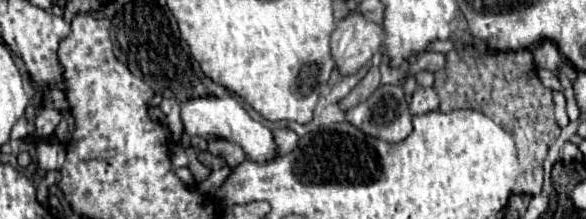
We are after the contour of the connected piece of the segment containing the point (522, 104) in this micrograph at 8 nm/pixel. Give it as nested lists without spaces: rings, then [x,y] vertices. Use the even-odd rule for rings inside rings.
[[[459,25],[451,35],[451,41],[455,47],[449,51],[445,67],[435,71],[433,89],[441,99],[439,111],[475,109],[491,117],[497,125],[503,125],[515,141],[521,165],[521,175],[517,177],[513,193],[531,197],[539,195],[543,187],[543,161],[547,157],[547,149],[559,137],[561,127],[553,115],[553,91],[543,87],[539,81],[533,53],[529,49],[493,51],[483,39],[473,37],[467,25]]]

